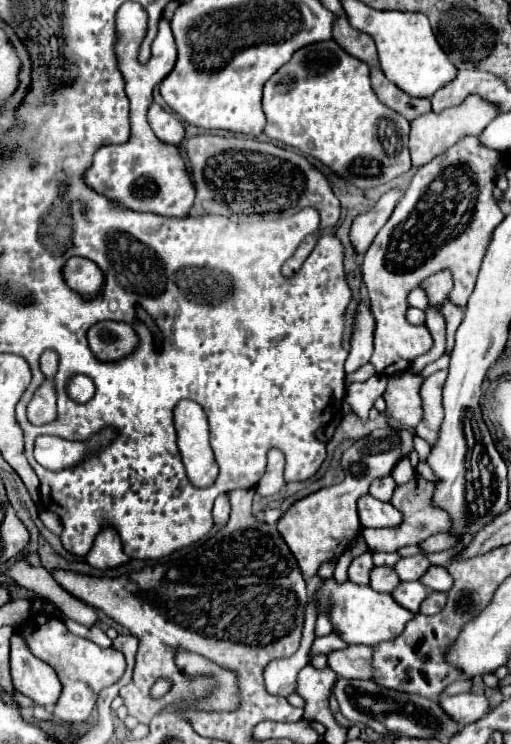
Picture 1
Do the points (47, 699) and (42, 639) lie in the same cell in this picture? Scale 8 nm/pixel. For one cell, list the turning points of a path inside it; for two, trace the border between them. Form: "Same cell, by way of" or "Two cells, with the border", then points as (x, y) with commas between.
Two cells, with the border (24, 635), (25, 641), (29, 649), (35, 654), (35, 657), (48, 663), (57, 672), (57, 677), (62, 685), (60, 697), (51, 709)

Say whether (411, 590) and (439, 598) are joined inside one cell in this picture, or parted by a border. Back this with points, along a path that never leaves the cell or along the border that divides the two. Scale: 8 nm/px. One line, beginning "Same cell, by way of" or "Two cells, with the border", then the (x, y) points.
Two cells, with the border (419, 612), (423, 599), (427, 596), (427, 593), (430, 593), (430, 591)

